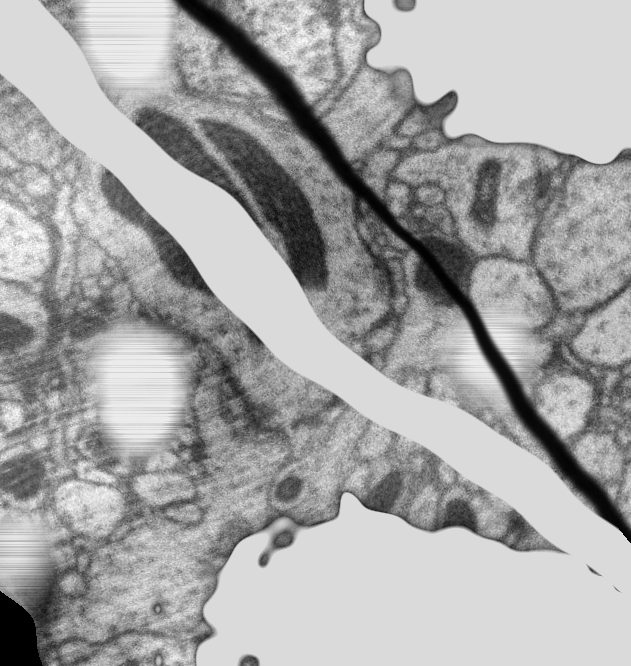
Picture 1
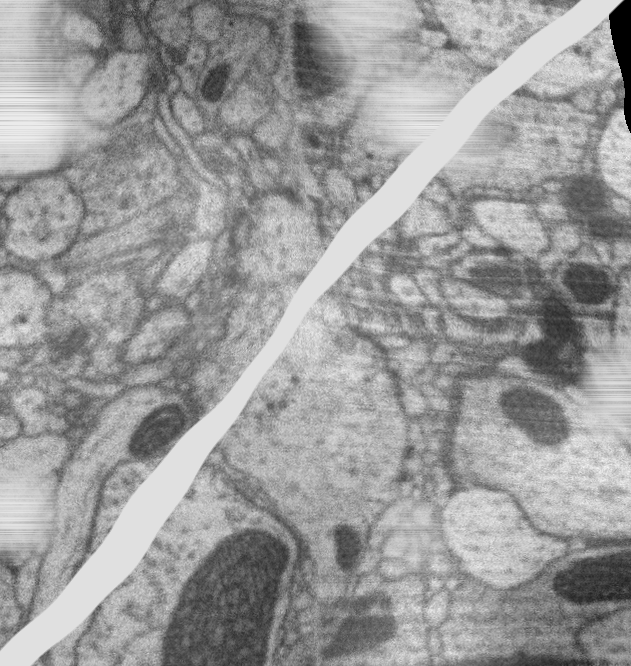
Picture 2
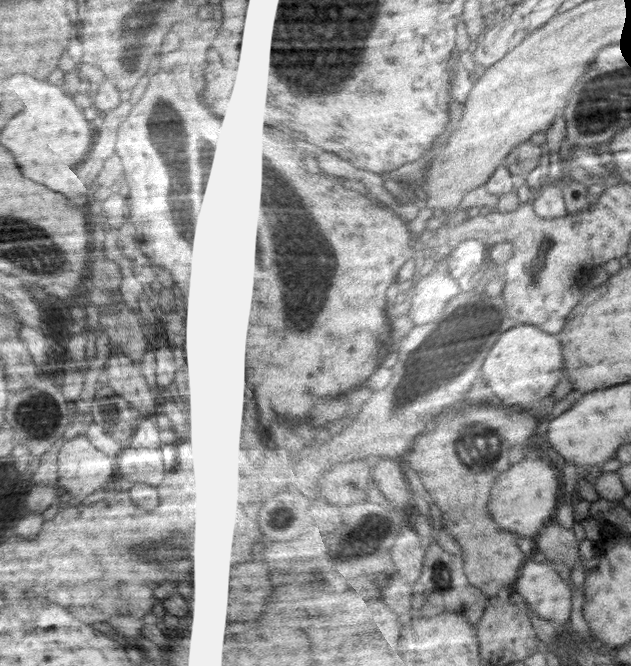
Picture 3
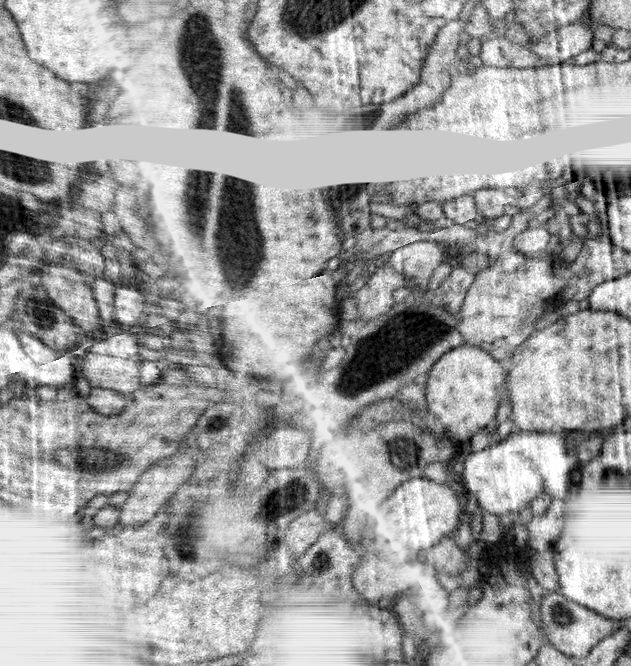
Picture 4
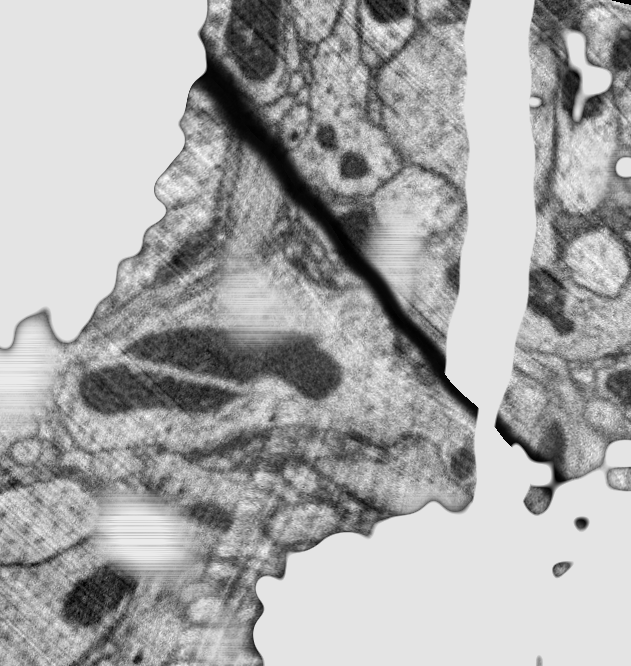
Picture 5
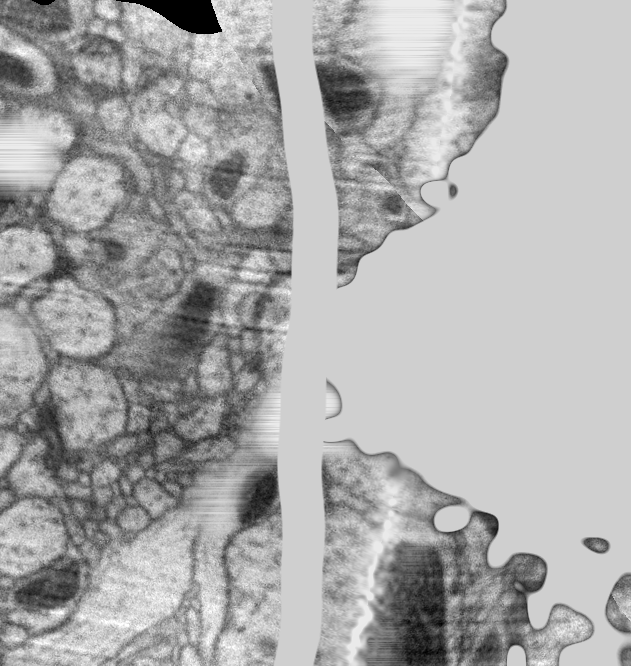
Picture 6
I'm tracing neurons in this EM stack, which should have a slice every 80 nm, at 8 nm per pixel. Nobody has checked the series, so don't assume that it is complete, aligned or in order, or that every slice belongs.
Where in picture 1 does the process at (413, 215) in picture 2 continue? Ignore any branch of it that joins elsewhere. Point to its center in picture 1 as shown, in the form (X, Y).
(156, 490)

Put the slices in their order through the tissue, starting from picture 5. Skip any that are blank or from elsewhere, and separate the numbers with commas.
5, 1, 3, 4, 6, 2

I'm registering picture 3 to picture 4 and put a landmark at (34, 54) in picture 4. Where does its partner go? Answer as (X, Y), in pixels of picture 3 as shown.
(38, 176)

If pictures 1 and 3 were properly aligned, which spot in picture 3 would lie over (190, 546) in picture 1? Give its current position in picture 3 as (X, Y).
(135, 535)

